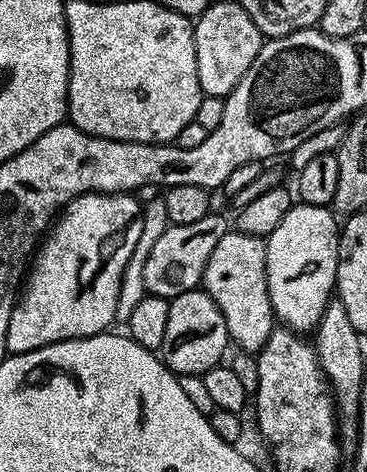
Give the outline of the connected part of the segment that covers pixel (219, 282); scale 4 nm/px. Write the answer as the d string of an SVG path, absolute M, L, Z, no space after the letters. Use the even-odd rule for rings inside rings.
M232 228L218 240L210 260L206 260L202 288L214 300L226 320L228 337L241 351L257 355L274 329L270 292L266 284L266 242Z

